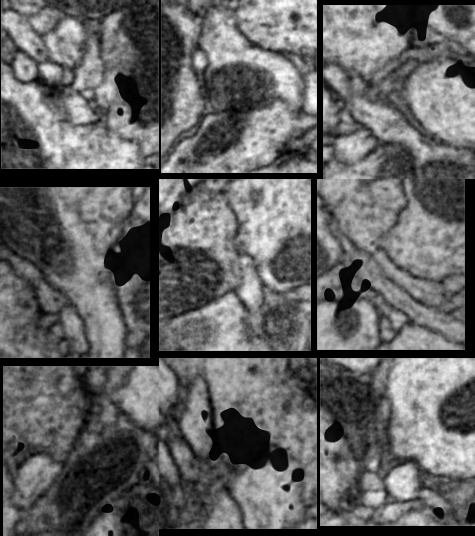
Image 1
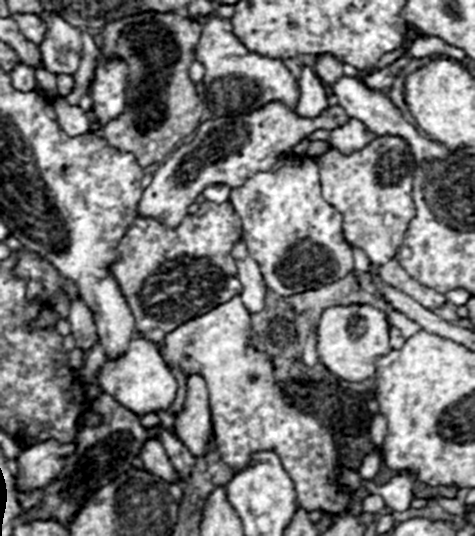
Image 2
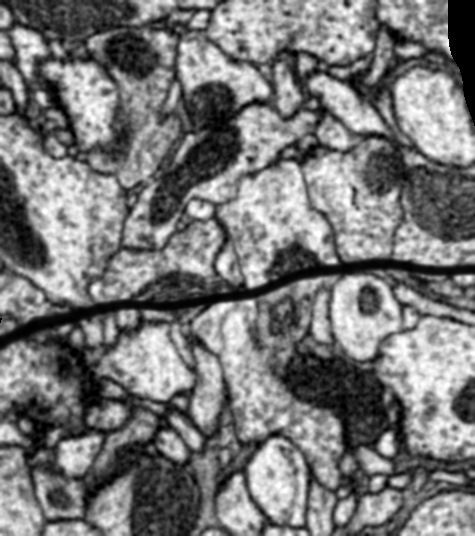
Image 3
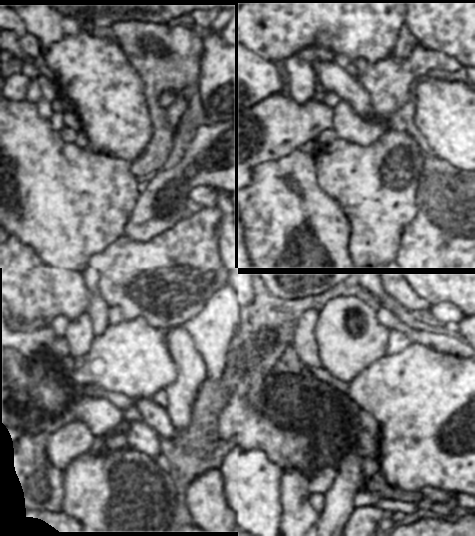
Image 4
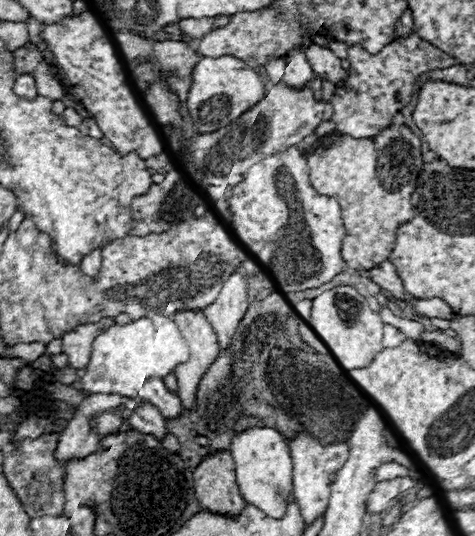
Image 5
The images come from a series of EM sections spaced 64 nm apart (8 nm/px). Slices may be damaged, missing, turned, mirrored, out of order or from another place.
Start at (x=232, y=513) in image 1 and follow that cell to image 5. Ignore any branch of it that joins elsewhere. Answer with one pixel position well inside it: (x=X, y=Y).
(x=214, y=478)

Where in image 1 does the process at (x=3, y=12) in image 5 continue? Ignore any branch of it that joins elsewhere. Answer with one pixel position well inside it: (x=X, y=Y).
(x=46, y=21)

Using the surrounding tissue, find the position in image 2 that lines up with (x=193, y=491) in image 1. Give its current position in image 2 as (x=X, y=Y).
(x=193, y=498)

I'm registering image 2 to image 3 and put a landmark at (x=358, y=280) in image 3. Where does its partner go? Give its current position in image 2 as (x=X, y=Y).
(x=347, y=302)

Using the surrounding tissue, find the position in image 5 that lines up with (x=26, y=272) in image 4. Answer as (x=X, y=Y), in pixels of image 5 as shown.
(x=31, y=278)

